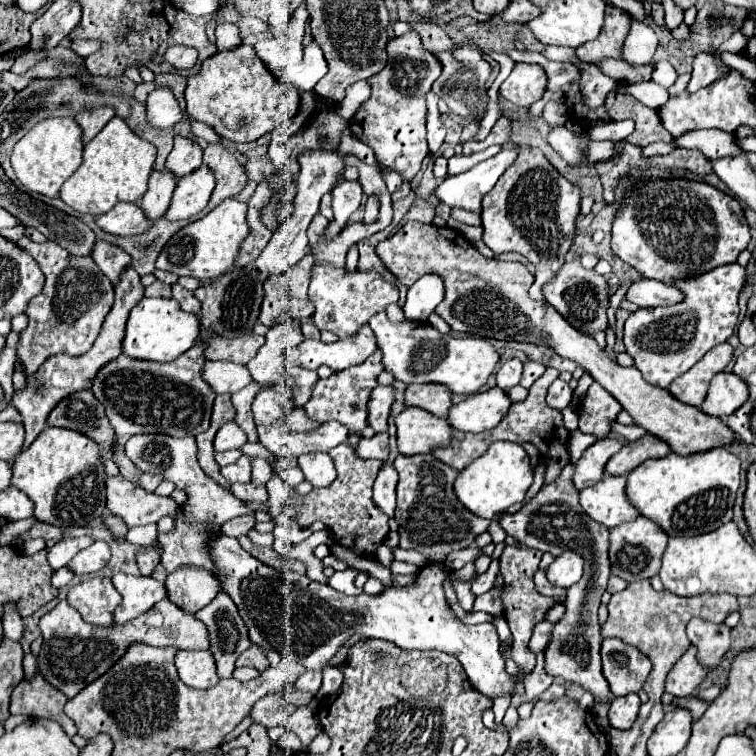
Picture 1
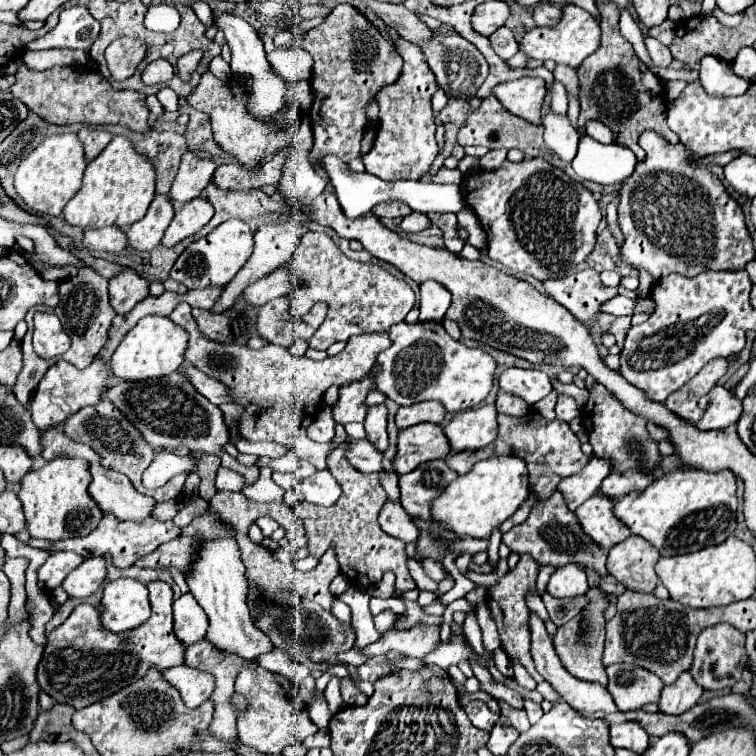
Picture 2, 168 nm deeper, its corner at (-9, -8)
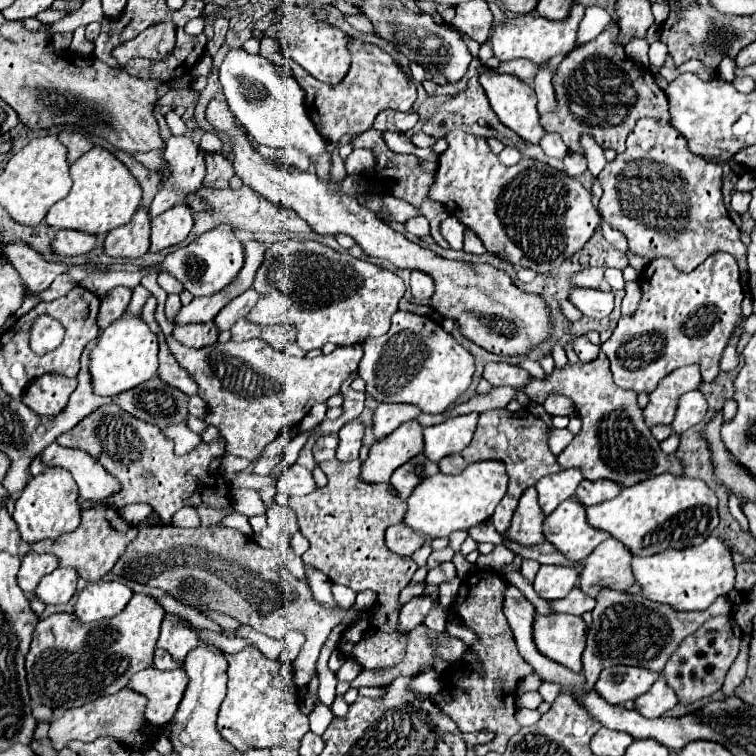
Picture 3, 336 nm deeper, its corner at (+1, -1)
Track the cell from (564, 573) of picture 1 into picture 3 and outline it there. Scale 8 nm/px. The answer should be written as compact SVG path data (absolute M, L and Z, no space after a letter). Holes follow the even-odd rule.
M540 566L534 578L534 590L544 600L564 598L578 582L578 570L570 566Z

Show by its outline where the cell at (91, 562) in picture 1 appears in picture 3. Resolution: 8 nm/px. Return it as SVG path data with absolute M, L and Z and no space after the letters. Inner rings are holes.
M56 568L46 574L34 590L34 598L44 604L66 604L76 592L78 574L74 568Z

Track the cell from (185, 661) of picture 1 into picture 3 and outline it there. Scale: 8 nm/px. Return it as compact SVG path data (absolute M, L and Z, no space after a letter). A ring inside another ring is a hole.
M146 668L140 670L136 676L132 676L126 688L134 690L136 694L142 694L148 700L144 718L146 722L158 726L162 734L162 728L172 718L180 698L184 696L186 684L188 684L188 676L184 674L182 668L170 672Z

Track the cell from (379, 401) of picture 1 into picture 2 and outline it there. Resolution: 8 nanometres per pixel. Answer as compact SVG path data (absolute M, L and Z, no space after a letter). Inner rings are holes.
M380 403L380 405L370 407L368 415L366 415L366 421L364 421L364 427L366 427L366 433L368 433L368 441L372 441L380 451L386 451L386 447L388 447L386 425L388 425L386 405Z

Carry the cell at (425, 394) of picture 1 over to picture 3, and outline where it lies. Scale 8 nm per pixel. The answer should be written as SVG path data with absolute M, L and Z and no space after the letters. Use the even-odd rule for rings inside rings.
M378 404L372 416L374 436L380 440L390 436L400 424L414 420L420 414L420 408L412 404Z

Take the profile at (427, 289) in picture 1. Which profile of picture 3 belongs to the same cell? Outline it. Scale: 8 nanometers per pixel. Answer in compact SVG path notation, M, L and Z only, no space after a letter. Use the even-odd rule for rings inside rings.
M418 270L410 274L410 286L412 286L412 296L416 302L430 298L434 292L434 280L428 274L418 272Z

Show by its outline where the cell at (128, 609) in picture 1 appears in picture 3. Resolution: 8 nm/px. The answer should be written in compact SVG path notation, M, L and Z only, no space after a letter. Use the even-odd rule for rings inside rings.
M88 582L86 588L76 596L72 614L86 624L106 620L120 614L130 598L132 590L122 582Z

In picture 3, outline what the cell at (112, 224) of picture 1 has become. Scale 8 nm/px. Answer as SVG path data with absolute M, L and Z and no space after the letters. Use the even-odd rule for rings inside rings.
M58 230L56 238L52 240L52 252L60 258L80 256L90 252L96 246L96 240L98 238L92 234L82 234L76 230Z

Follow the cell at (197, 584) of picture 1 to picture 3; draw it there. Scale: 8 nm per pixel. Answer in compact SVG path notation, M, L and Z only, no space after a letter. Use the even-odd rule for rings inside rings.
M166 614L160 628L158 648L164 648L176 662L184 662L186 654L198 646L198 634L186 626L180 624L180 618L174 614Z

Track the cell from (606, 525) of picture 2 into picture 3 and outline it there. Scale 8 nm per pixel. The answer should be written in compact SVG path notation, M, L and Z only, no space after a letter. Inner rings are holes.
M566 500L544 520L544 538L570 562L582 562L610 534L588 526L584 506Z

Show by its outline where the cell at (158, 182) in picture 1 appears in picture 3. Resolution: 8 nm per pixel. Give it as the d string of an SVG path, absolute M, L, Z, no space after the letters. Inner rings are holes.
M140 208L132 222L106 234L104 254L112 258L140 258L150 246L150 218L148 210Z

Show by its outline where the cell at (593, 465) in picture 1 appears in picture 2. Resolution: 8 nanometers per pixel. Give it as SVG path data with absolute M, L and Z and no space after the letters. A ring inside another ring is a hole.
M592 457L588 461L588 465L572 477L566 477L560 481L558 491L564 493L564 499L568 503L568 507L574 511L576 507L580 507L586 499L590 499L592 495L598 493L604 477L608 475L608 471L612 469L612 465L604 459Z

